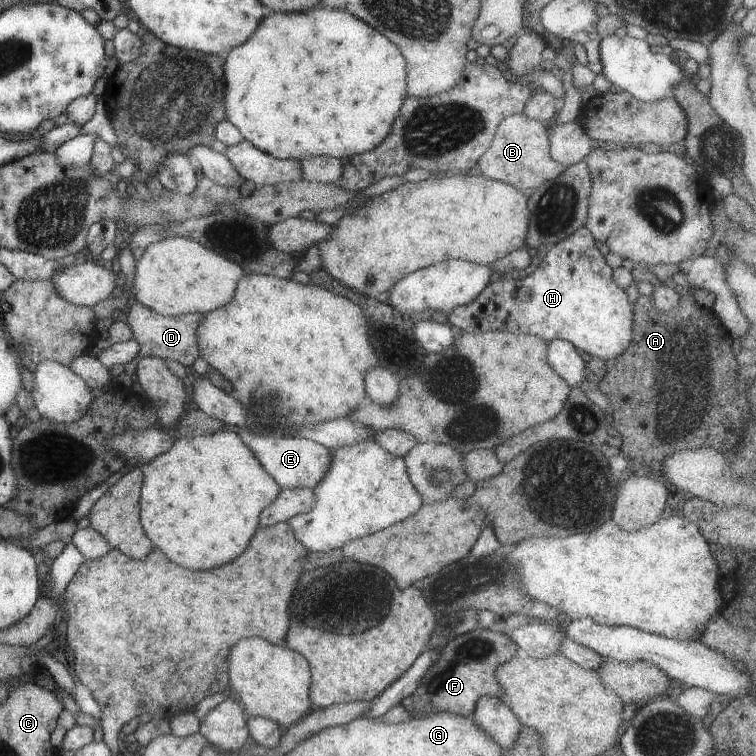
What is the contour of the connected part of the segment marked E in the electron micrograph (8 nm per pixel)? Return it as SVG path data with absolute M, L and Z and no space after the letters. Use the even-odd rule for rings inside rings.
M222 424L223 431L236 432L241 438L251 454L257 458L257 462L273 482L280 489L291 489L296 487L307 487L313 489L313 486L321 480L329 466L329 449L321 444L311 442L311 440L299 439L295 437L263 436L246 431L236 424Z

